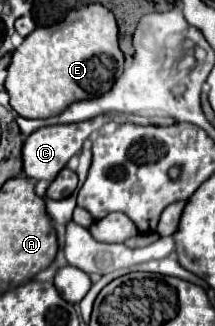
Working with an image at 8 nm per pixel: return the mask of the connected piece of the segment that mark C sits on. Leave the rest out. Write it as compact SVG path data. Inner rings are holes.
M110 112L110 114L104 114L104 116L96 116L92 120L86 120L86 122L78 122L78 124L58 124L58 126L46 126L46 128L40 128L36 132L32 132L26 140L24 140L24 146L22 146L22 162L24 162L24 172L28 178L32 180L48 180L52 182L56 178L56 174L66 166L66 162L80 152L82 148L82 142L86 138L90 138L92 132L100 130L104 122L110 122L110 120L118 120L118 114Z

